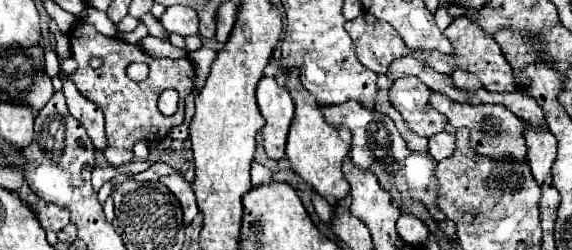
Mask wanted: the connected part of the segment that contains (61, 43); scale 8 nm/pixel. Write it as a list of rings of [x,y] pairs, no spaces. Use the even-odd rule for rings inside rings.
[[[50,19],[50,31],[52,31],[54,37],[56,37],[56,53],[58,53],[58,57],[70,57],[70,41],[68,41],[68,37],[58,29],[58,25],[56,25],[54,19]]]

